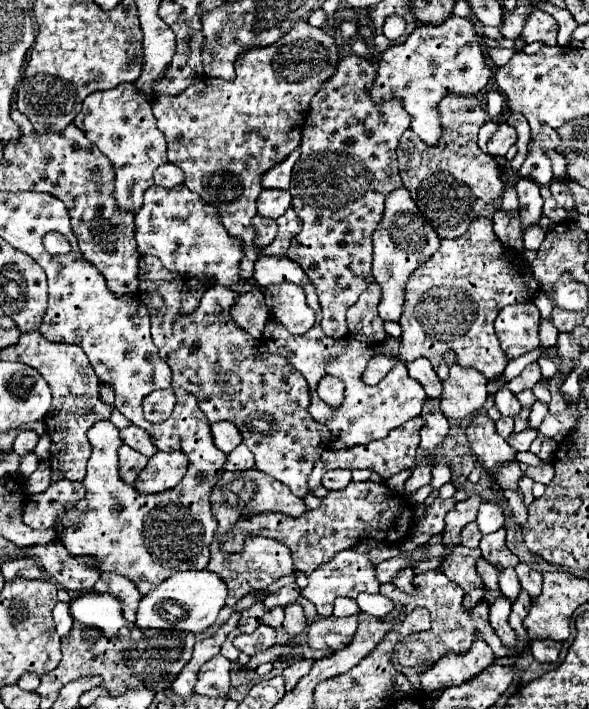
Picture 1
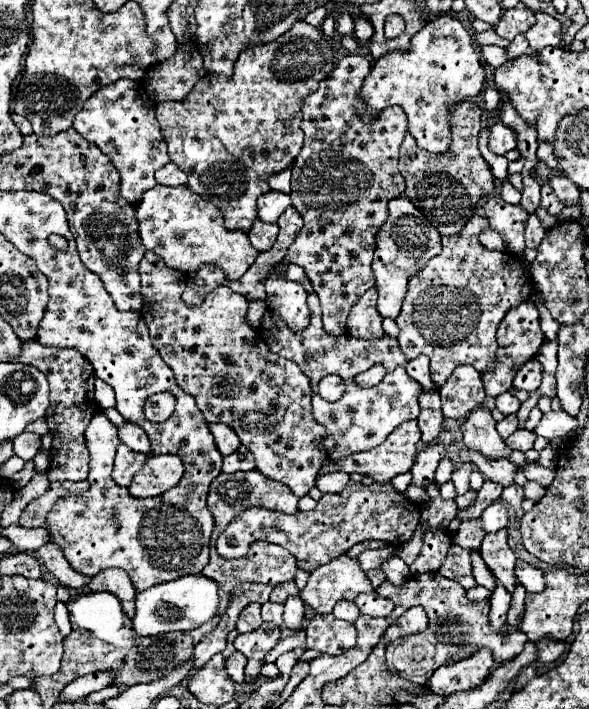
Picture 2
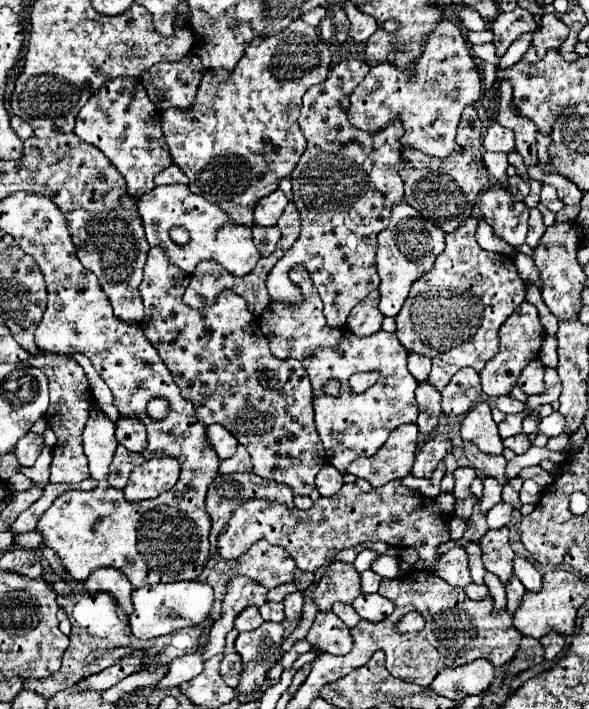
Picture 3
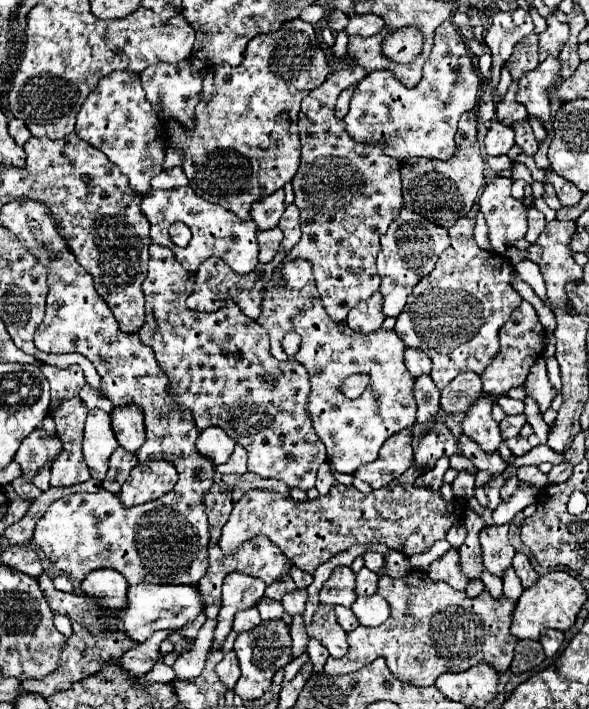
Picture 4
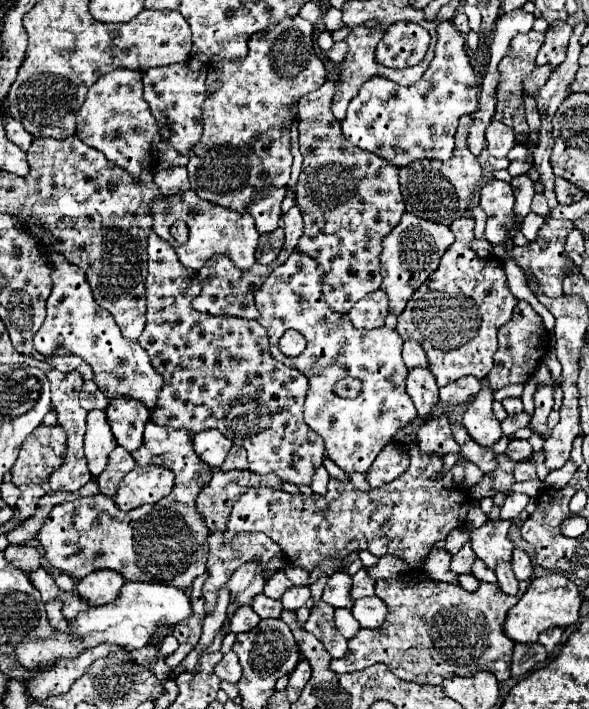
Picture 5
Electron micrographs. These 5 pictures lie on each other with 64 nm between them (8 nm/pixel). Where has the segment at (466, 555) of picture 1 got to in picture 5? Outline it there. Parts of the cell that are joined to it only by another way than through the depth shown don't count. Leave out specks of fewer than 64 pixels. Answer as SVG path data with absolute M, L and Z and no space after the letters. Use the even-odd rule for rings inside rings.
M434 550L428 562L424 564L424 570L436 582L448 582L448 584L458 586L458 574L452 572L450 560L452 560L452 554L448 550Z

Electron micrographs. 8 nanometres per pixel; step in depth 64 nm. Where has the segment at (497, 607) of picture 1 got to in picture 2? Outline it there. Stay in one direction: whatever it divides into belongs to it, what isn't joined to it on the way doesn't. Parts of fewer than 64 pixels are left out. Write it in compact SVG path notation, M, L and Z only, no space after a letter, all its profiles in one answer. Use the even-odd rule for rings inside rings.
M498 584L490 596L490 624L500 634L506 634L506 630L508 630L508 624L506 624L508 608L510 608L510 596L508 596L506 588L502 584Z

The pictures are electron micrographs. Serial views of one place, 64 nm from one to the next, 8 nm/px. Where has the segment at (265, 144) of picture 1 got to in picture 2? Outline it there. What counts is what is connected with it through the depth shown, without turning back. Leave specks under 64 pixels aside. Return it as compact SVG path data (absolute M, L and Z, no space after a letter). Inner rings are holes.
M300 20L278 40L250 46L240 52L232 78L222 74L206 74L196 88L192 88L192 94L188 94L182 102L156 104L156 118L168 144L170 160L186 172L188 188L212 202L222 212L228 230L250 232L252 222L256 220L256 200L260 194L270 190L266 178L288 168L302 148L304 132L300 128L300 120L306 96L314 92L314 88L332 72L334 66L336 58L330 42L318 28ZM248 300L248 312L246 312L248 324L252 324L252 328L260 328L266 310L268 306L264 300Z

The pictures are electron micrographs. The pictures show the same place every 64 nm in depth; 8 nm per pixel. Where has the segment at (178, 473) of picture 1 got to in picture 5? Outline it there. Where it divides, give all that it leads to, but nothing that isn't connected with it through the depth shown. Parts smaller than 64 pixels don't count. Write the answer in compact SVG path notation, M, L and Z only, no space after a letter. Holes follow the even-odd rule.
M158 464L136 466L124 476L114 496L114 502L118 504L120 510L132 510L142 504L158 502L160 498L168 496L172 488L174 488L172 470Z

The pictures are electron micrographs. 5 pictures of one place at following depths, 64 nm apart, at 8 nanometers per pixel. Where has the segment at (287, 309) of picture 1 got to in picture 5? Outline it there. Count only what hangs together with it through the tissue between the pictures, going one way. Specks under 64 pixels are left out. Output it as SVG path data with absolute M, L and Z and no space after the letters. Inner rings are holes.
M328 80L326 84L322 84L322 88L298 100L298 142L304 156L304 168L296 182L296 204L304 218L304 234L296 250L312 256L320 264L320 268L324 268L324 300L330 310L346 314L358 300L380 288L382 276L378 256L382 250L382 238L400 222L400 216L404 214L404 202L398 184L398 168L384 162L380 156L372 156L370 152L364 152L344 140L340 122L332 114L332 96L336 94L338 86L340 80Z

